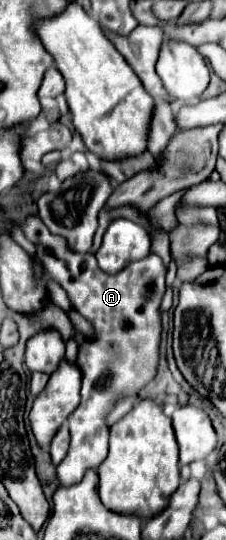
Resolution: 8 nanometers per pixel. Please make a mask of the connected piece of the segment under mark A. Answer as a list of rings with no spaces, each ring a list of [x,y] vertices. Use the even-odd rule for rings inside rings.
[[[37,215],[27,217],[25,237],[35,243],[37,255],[45,271],[69,295],[73,307],[95,325],[95,339],[79,349],[77,365],[83,371],[81,403],[69,415],[71,447],[67,457],[57,465],[57,481],[61,487],[71,487],[83,479],[85,471],[97,469],[107,457],[107,425],[105,417],[123,395],[135,395],[155,375],[159,339],[161,339],[161,313],[159,305],[165,295],[165,267],[163,261],[151,253],[149,257],[129,263],[123,271],[107,275],[97,267],[91,253],[79,255],[67,247],[63,237],[51,235]]]

